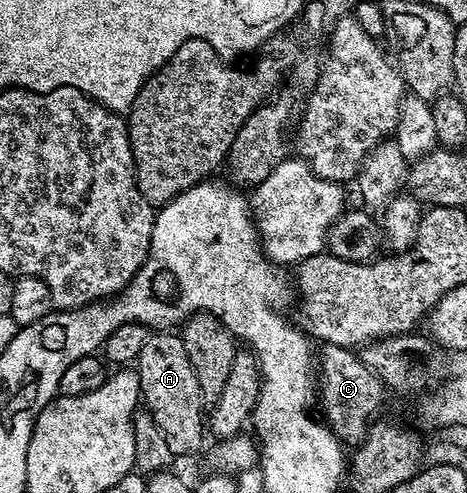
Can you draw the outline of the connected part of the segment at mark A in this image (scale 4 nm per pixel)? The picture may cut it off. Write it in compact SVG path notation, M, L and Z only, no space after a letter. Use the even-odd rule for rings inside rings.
M174 332L151 333L148 344L140 348L136 373L141 401L156 420L170 451L176 456L196 453L202 446L202 434L204 438L204 403L181 337Z

